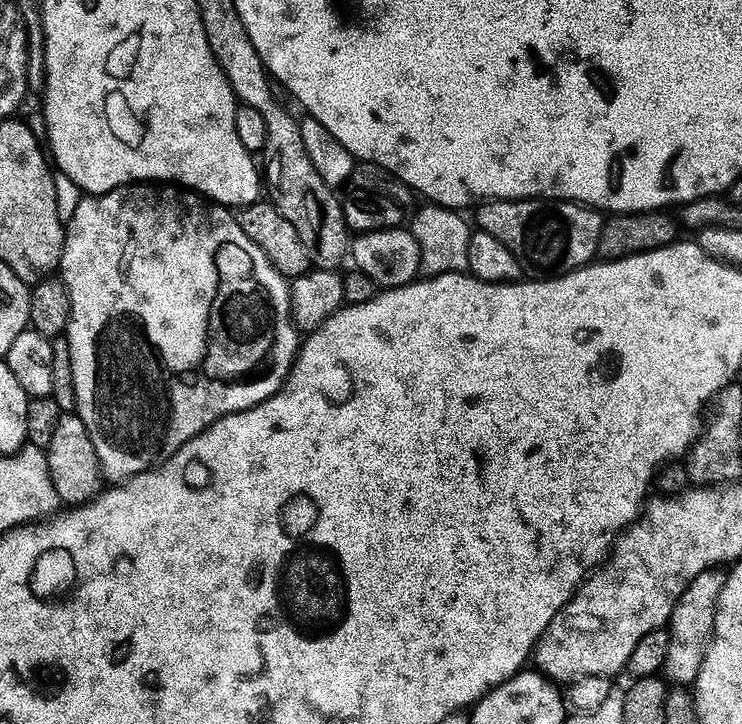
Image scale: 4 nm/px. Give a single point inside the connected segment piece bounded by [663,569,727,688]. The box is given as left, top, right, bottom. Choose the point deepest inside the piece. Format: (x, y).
(692, 627)

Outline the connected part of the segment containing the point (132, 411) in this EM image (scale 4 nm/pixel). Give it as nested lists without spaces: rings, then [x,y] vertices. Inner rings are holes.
[[[133,182],[123,188],[115,188],[102,197],[84,198],[73,210],[72,221],[69,219],[66,227],[64,257],[61,258],[59,271],[68,288],[72,307],[66,339],[72,355],[76,412],[86,424],[103,475],[108,480],[127,482],[133,476],[141,476],[160,467],[179,448],[186,446],[186,442],[214,426],[223,416],[250,410],[278,394],[284,387],[302,343],[301,333],[292,321],[290,284],[270,262],[270,258],[266,258],[264,251],[246,238],[239,219],[225,205],[171,182]]]

